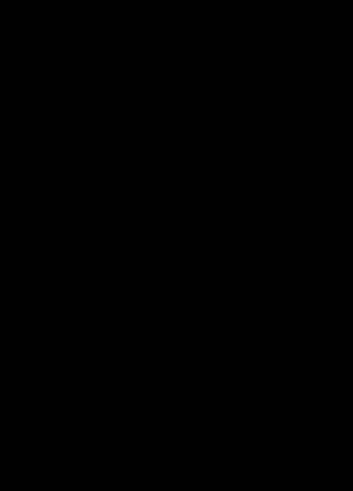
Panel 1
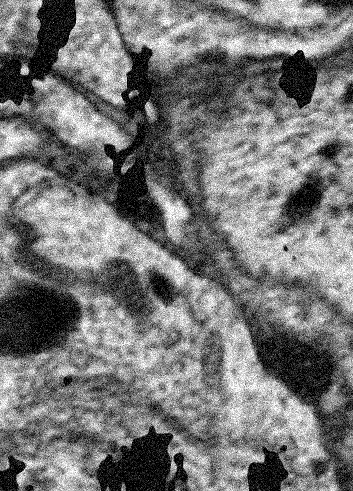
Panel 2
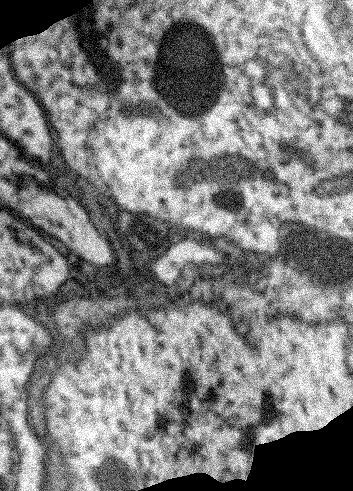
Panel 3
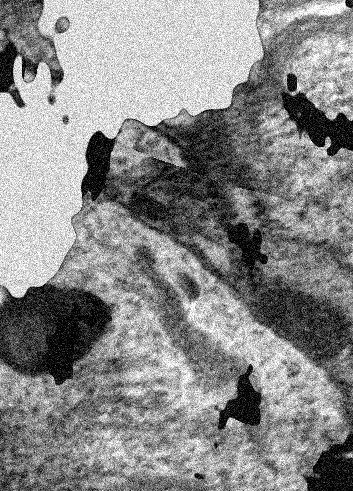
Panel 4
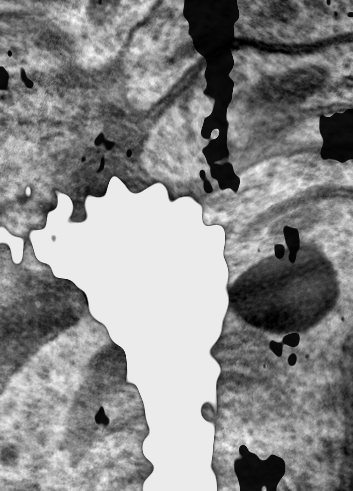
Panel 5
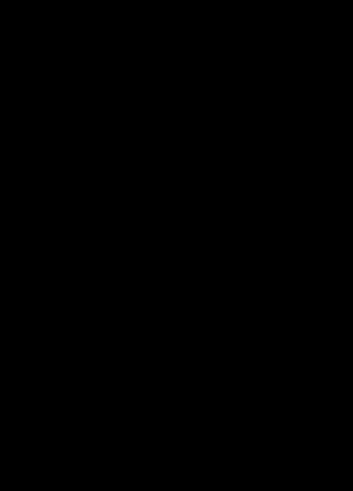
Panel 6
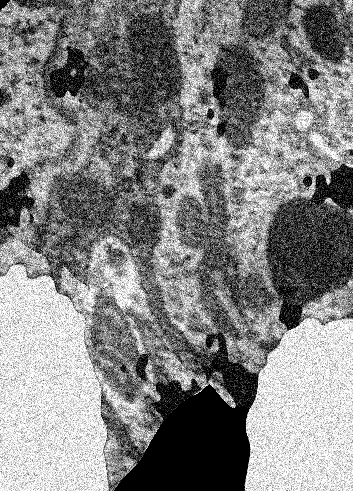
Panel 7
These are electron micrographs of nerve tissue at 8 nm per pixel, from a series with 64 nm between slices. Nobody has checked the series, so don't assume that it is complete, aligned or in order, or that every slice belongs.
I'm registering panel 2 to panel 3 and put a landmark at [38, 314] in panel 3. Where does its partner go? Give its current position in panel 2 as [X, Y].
[173, 93]

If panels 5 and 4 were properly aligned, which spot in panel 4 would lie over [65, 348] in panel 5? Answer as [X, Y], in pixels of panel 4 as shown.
[267, 347]

